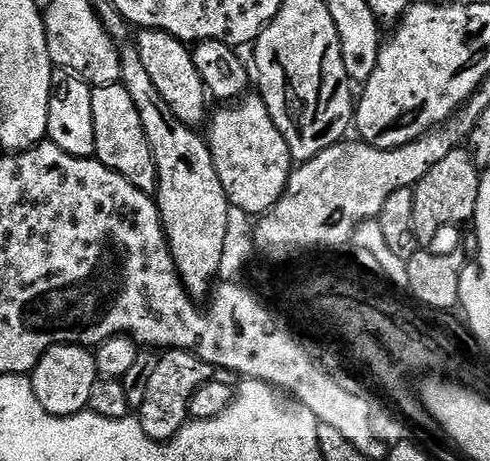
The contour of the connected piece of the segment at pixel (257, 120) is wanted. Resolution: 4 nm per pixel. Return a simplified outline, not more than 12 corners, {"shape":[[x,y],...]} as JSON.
{"shape":[[260,94],[212,112],[207,142],[236,210],[260,217],[295,160]]}

